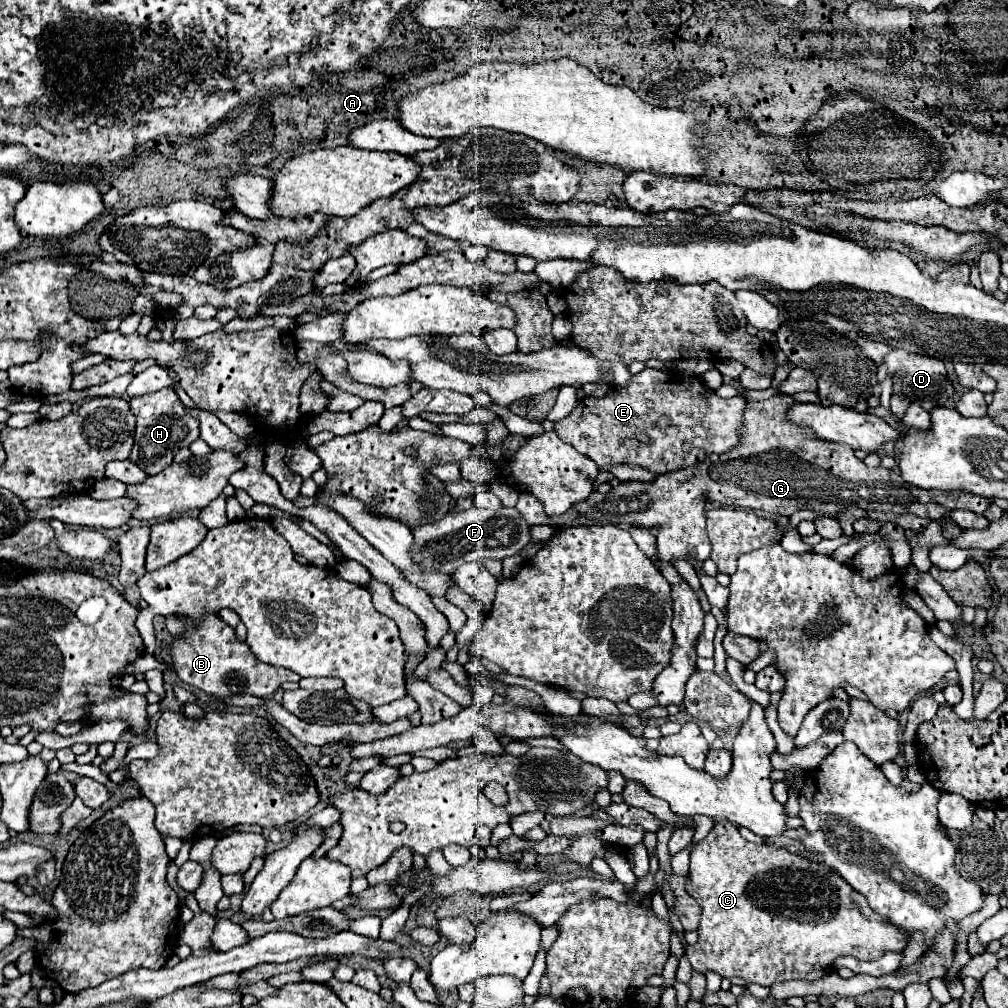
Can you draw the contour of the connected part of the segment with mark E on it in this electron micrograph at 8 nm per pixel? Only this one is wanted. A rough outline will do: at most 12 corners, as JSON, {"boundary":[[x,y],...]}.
{"boundary":[[645,368],[555,422],[599,470],[735,448],[741,396]]}

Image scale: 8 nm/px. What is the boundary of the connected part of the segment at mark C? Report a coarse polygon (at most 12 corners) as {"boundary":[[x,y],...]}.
{"boundary":[[727,820],[691,852],[695,972],[771,986],[905,936]]}

